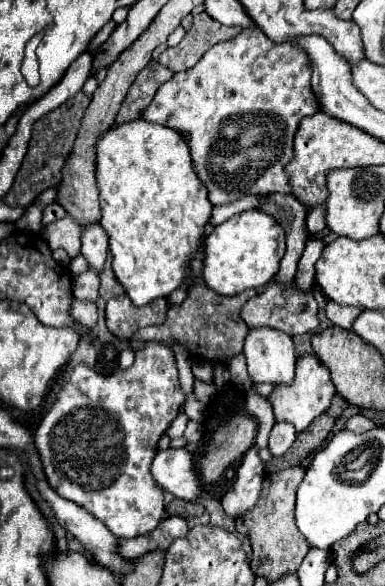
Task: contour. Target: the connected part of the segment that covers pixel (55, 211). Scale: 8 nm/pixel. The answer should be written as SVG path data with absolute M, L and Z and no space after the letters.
M51 203L51 205L47 205L45 209L43 209L43 225L49 225L49 223L53 223L53 221L57 221L57 219L61 219L61 217L65 217L67 213L65 213L65 209L61 209L61 205L57 205L57 203Z

